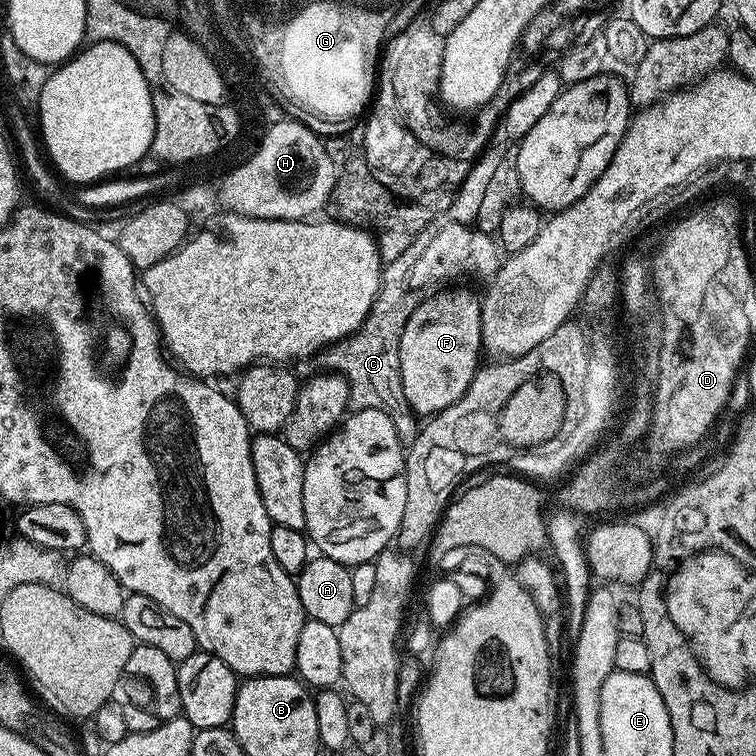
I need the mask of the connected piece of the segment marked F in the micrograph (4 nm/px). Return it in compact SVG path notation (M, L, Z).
M460 286L445 287L421 299L402 330L402 394L404 402L420 418L434 416L458 402L482 364L481 297L468 288L456 287Z

